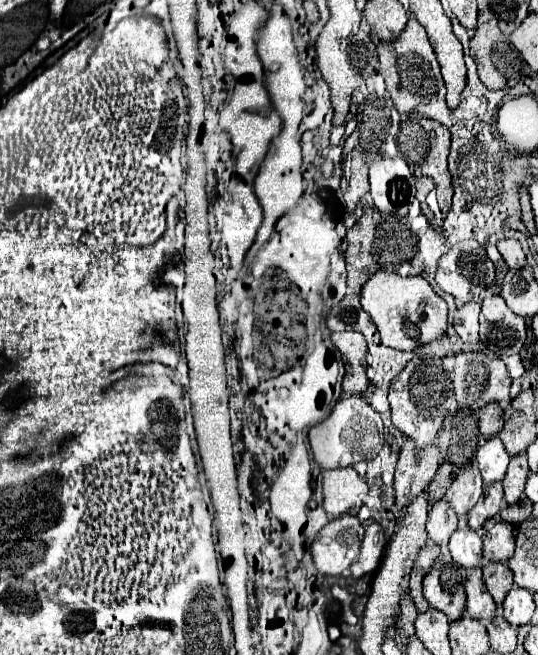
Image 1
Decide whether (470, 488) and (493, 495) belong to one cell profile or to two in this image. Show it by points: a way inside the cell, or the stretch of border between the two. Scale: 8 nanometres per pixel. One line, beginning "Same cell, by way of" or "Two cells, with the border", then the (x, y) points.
Two cells, with the border (467, 515), (472, 510), (472, 507), (475, 506), (475, 504), (479, 501), (479, 498), (482, 494), (483, 485)

